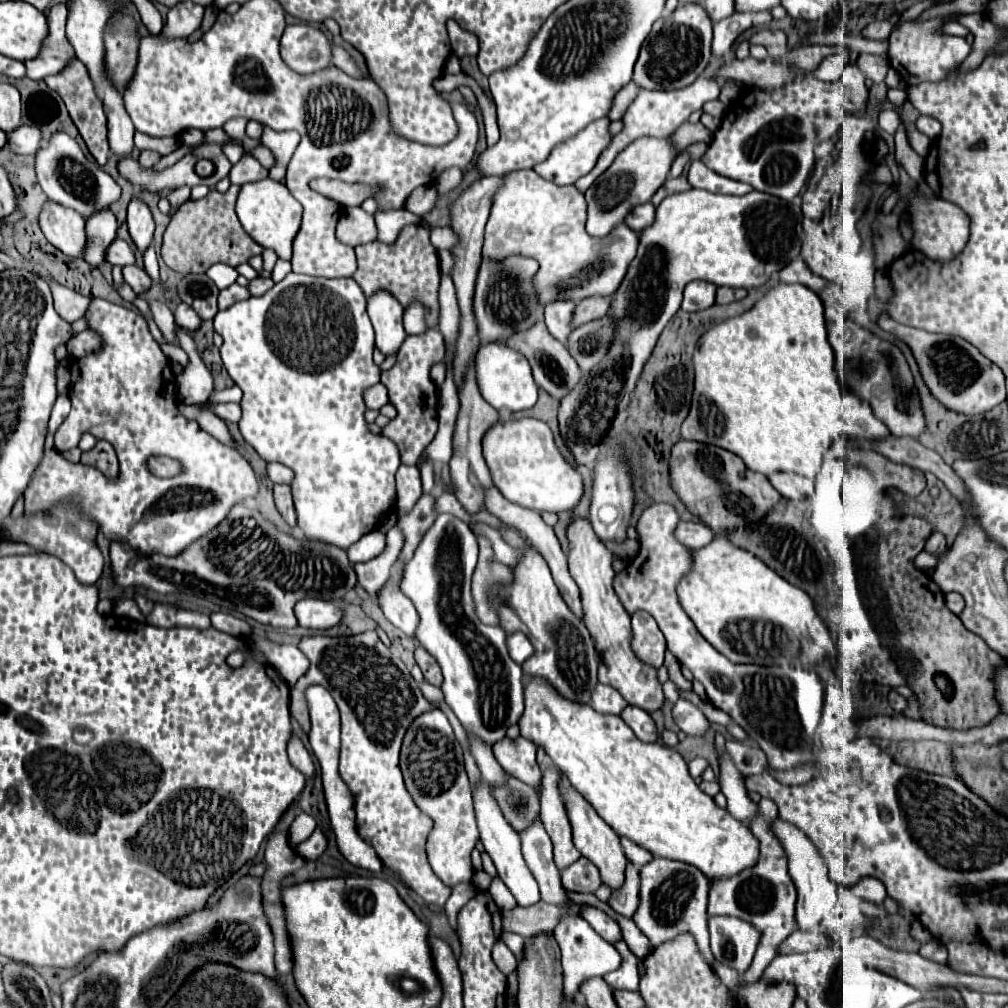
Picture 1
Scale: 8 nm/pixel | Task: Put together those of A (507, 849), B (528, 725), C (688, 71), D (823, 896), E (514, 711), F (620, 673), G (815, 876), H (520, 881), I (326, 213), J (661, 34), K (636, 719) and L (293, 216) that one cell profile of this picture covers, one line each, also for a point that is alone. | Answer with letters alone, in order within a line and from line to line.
A H
B
C J
D G
E
F
I
K
L

